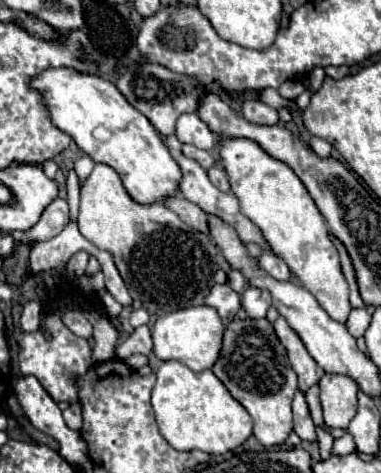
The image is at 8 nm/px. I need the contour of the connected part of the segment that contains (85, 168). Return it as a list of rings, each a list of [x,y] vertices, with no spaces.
[[[84,155],[82,159],[78,159],[78,161],[76,161],[74,169],[76,169],[76,175],[78,175],[78,181],[80,181],[80,187],[82,187],[82,183],[86,181],[86,177],[90,175],[92,167],[94,167],[94,161],[92,161],[92,159],[88,157],[88,155]]]

